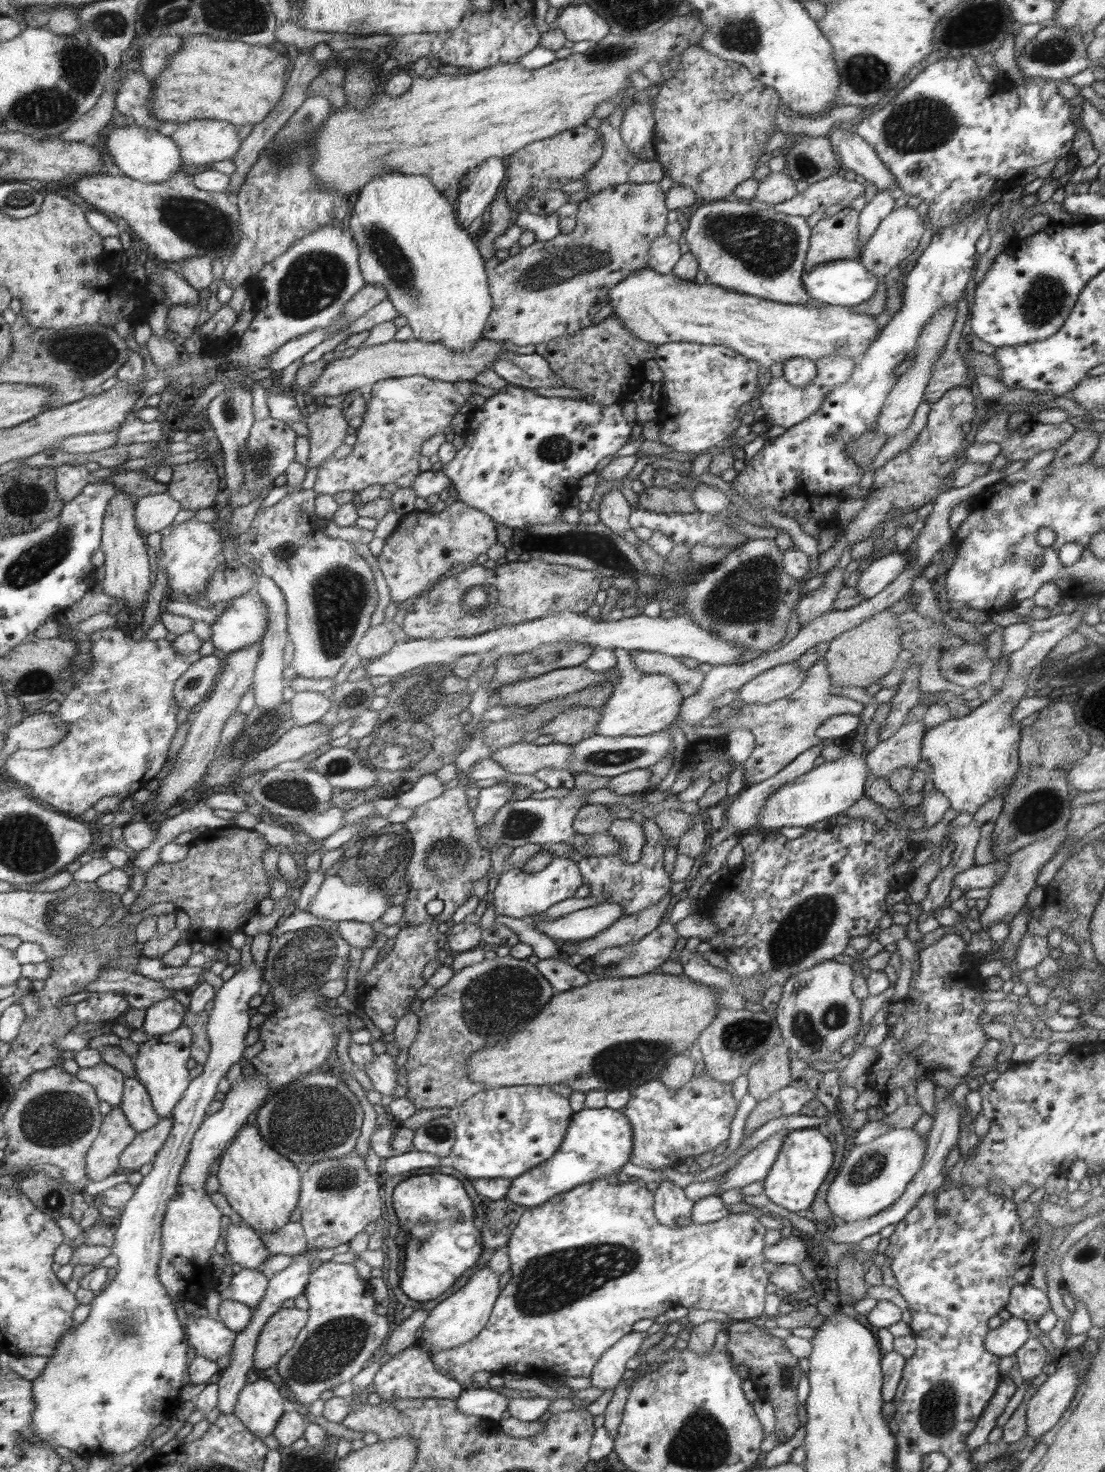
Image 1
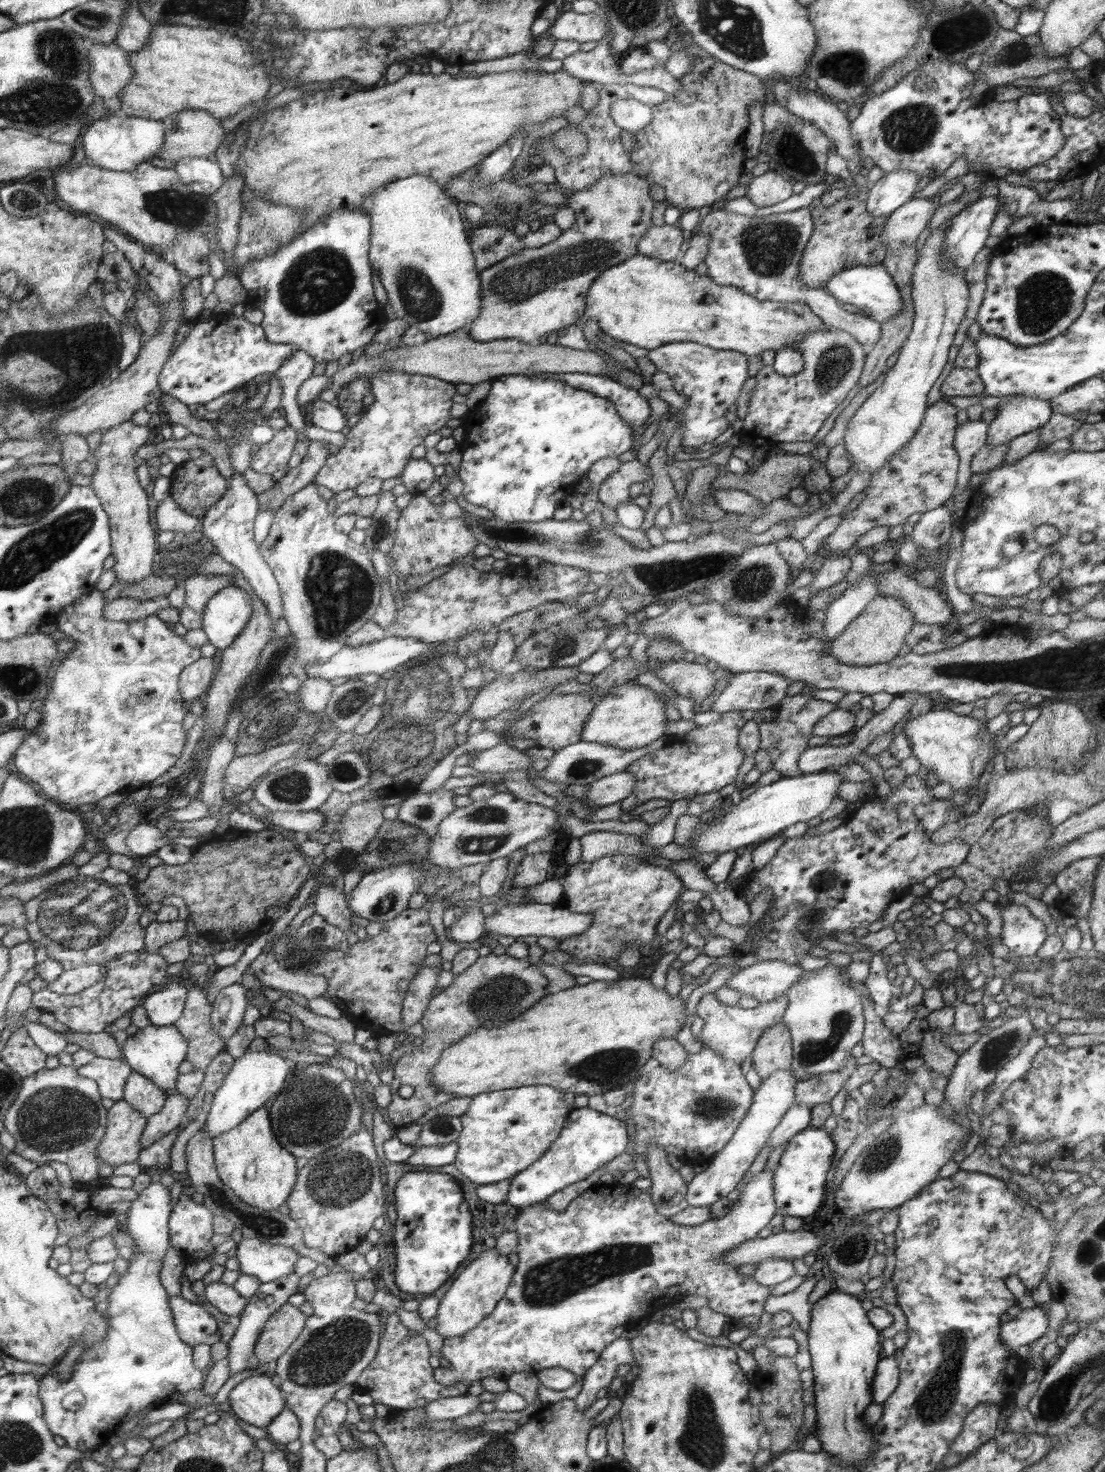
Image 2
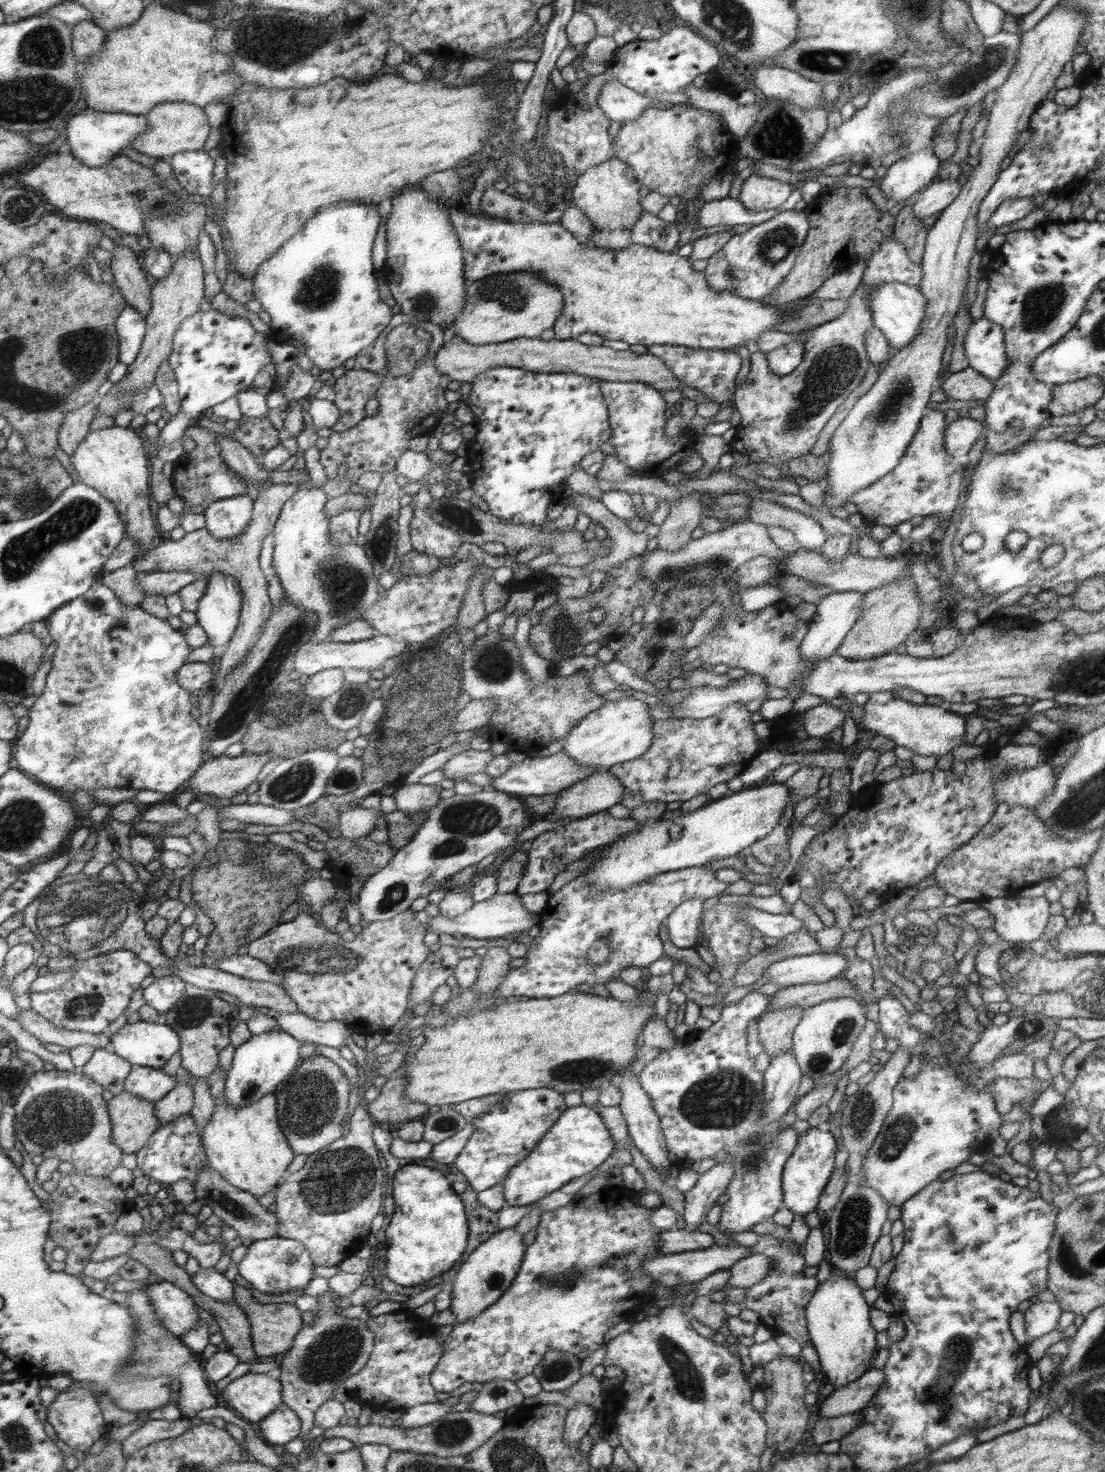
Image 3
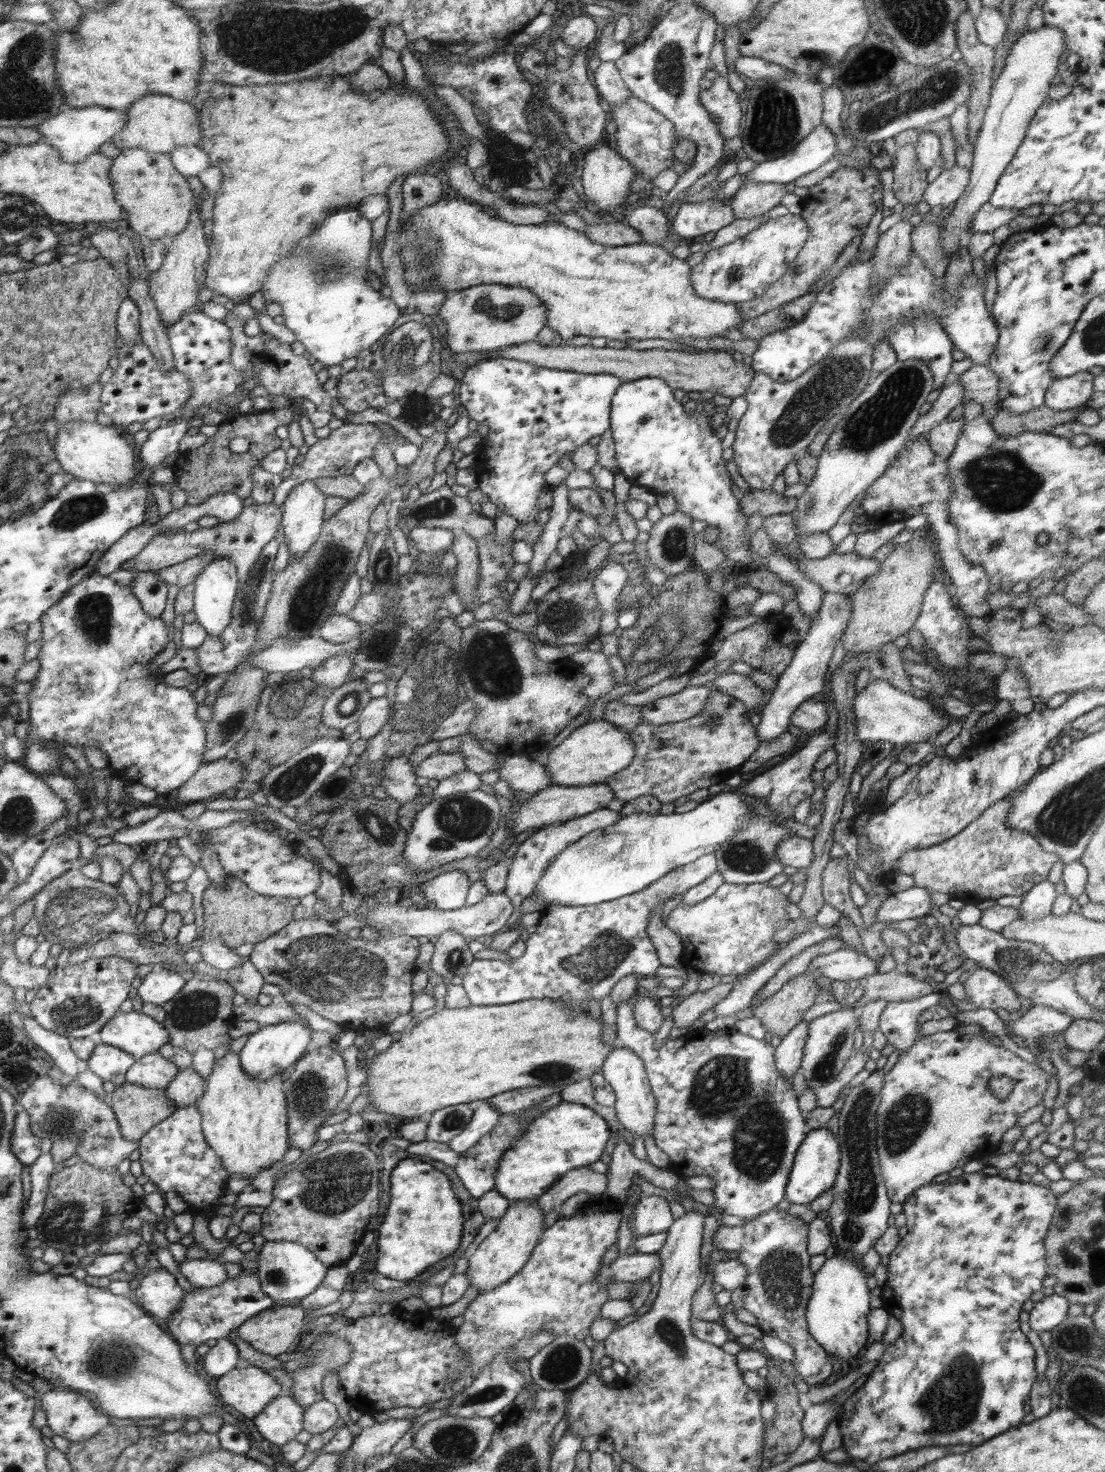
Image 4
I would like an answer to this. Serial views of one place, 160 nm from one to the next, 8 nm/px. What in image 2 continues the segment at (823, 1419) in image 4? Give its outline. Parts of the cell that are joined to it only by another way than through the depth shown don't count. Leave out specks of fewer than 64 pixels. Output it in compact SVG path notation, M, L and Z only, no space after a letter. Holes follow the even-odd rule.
M883 1356L877 1364L874 1380L872 1381L872 1398L876 1404L890 1398L899 1383L900 1369L898 1359L894 1356Z

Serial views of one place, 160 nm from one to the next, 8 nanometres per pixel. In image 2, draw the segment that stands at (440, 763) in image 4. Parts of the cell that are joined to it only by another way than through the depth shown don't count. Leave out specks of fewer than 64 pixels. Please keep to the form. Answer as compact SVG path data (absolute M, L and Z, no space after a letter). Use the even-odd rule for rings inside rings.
M506 741L490 750L474 754L468 767L475 768L478 772L512 772L512 770L526 770L532 768L532 760L525 751L508 746Z

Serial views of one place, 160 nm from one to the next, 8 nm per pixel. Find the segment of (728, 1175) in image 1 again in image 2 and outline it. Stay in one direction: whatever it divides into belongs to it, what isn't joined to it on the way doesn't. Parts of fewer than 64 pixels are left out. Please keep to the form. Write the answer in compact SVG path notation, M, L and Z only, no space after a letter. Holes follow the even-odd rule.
M794 1103L775 1126L770 1138L767 1140L767 1144L773 1149L778 1148L778 1146L810 1126L811 1107Z

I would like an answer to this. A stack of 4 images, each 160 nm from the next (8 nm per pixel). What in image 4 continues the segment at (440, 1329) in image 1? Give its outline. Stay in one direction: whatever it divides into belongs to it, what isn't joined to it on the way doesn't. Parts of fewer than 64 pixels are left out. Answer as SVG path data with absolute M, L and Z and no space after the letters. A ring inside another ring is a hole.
M536 1198L513 1202L508 1212L500 1218L496 1230L467 1255L469 1263L465 1274L469 1285L474 1286L478 1294L504 1284L521 1272L540 1242L541 1234L545 1233L545 1215L545 1212L537 1206Z

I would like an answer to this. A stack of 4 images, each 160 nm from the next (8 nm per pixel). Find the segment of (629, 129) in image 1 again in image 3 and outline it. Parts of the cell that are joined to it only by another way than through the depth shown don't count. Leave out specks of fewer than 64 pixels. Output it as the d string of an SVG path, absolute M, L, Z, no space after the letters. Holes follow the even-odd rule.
M618 80L603 85L597 98L598 106L614 122L621 124L634 121L652 107L653 99L624 86Z

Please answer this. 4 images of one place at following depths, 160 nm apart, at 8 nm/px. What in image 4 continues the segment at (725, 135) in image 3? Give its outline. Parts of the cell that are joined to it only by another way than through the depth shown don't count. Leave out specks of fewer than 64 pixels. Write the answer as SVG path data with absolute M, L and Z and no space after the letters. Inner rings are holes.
M634 96L622 104L610 107L609 118L618 125L617 132L610 139L611 144L622 158L634 166L642 178L652 181L660 172L673 166L675 162L673 146L681 138L677 136L672 122Z

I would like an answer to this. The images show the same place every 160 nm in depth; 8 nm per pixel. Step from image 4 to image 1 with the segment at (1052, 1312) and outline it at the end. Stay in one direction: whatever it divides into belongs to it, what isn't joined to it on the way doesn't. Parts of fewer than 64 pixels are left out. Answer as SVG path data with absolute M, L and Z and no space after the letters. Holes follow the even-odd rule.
M1010 1317L988 1331L983 1345L994 1356L1012 1356L1031 1336L1026 1320Z

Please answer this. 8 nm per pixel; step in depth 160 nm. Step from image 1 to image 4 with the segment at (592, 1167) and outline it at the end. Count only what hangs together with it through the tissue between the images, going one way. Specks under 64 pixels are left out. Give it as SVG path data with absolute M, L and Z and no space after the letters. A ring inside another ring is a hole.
M562 1101L558 1106L535 1118L525 1128L523 1135L505 1152L500 1168L497 1169L496 1189L512 1203L540 1197L542 1193L548 1192L556 1185L563 1174L576 1168L588 1167L593 1162L600 1160L611 1133L608 1122L591 1108Z

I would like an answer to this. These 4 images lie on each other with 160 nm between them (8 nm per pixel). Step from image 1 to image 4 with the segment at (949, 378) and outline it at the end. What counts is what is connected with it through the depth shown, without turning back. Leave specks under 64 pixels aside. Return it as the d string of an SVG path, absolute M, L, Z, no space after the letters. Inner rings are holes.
M972 365L957 379L963 386L962 405L974 400L983 406L983 412L988 414L988 418L992 418L996 410L1000 410L997 406L999 378L987 365Z

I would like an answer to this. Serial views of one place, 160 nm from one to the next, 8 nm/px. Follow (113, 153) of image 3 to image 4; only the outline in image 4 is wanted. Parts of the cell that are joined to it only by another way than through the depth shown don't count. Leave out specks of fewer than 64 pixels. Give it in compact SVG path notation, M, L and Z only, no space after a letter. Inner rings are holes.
M90 107L76 110L66 110L58 114L56 118L48 118L42 125L34 127L48 138L53 147L61 151L62 158L66 162L82 162L91 154L98 153L98 149L104 142L111 142L117 133L125 129L128 115L124 111L111 110L108 107Z

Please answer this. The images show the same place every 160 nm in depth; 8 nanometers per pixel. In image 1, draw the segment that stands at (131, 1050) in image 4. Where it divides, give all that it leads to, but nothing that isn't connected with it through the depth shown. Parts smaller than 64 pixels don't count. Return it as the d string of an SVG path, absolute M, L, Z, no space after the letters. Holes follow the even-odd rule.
M182 1026L173 1033L155 1036L138 1044L138 1055L134 1058L136 1078L148 1088L150 1099L160 1118L171 1116L194 1081L194 1070L190 1070L190 1062L194 1062L193 1040L191 1028Z

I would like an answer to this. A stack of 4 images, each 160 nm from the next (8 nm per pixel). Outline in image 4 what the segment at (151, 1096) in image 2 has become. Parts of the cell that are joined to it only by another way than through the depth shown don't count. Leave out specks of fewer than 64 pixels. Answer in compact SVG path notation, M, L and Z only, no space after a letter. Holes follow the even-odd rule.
M154 1052L136 1060L126 1073L125 1082L150 1089L166 1090L179 1072L172 1060L159 1052Z

